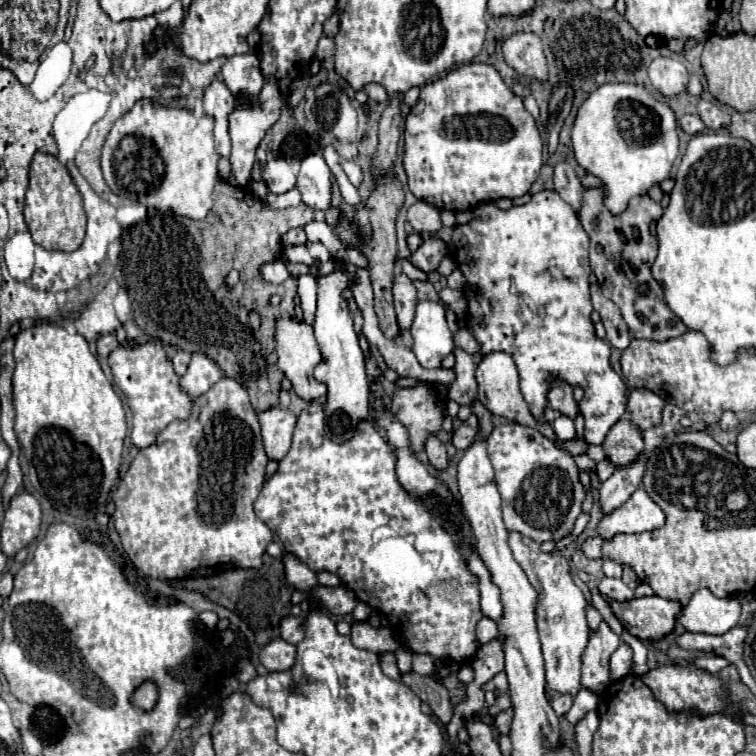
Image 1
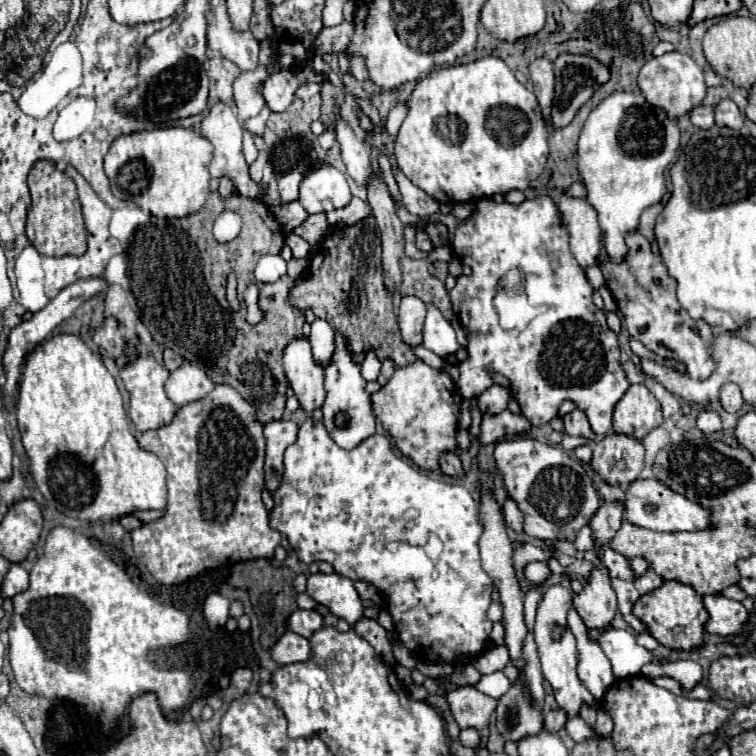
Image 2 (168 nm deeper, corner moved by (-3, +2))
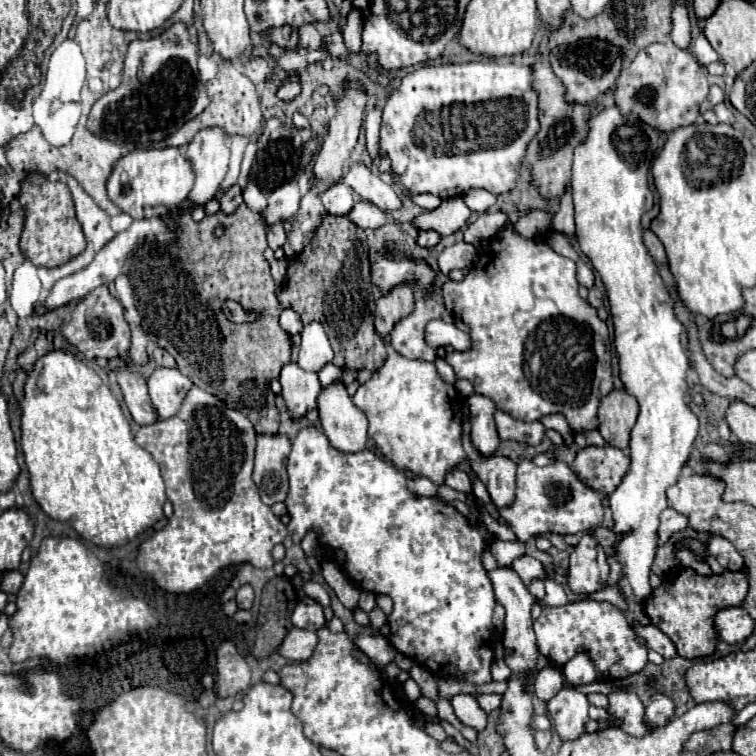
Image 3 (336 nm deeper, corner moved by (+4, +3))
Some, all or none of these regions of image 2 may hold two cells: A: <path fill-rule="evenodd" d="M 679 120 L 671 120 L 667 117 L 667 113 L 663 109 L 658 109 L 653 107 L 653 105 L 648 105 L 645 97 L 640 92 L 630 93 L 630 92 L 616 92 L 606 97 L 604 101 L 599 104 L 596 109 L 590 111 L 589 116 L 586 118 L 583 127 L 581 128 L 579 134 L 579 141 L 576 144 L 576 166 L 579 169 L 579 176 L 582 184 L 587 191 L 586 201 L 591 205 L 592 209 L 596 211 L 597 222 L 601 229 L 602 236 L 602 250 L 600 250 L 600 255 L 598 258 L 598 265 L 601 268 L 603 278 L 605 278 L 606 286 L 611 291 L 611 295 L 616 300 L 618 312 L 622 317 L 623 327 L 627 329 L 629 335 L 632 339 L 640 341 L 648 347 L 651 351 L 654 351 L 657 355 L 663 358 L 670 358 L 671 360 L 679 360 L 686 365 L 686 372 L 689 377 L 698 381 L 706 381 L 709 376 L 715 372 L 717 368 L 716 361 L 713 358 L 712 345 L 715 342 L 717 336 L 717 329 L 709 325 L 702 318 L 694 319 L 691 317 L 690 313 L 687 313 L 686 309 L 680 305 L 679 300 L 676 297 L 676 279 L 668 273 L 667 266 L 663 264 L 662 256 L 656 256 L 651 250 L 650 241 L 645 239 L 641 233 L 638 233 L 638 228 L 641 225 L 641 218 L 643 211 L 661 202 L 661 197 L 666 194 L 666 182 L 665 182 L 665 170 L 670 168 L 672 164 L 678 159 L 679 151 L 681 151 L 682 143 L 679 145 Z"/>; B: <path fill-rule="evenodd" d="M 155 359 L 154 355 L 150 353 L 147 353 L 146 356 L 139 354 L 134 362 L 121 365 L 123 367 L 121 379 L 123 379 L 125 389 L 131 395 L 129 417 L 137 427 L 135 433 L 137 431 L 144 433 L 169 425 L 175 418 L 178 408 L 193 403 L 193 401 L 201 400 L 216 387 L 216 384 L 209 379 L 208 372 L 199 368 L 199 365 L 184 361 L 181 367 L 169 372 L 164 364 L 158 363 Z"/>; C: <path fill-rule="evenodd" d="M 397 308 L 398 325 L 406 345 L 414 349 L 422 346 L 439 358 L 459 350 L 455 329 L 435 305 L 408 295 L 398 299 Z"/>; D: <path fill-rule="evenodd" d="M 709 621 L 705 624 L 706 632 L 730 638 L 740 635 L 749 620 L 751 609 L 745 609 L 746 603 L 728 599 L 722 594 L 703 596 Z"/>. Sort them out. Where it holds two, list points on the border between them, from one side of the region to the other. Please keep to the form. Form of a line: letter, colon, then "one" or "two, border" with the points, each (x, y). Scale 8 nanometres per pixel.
A: two, border (637, 232), (630, 233), (625, 238), (628, 251), (620, 262), (613, 262), (603, 249)
B: two, border (170, 372), (164, 381), (164, 393), (178, 407)
C: two, border (428, 304), (422, 326), (422, 345)
D: one

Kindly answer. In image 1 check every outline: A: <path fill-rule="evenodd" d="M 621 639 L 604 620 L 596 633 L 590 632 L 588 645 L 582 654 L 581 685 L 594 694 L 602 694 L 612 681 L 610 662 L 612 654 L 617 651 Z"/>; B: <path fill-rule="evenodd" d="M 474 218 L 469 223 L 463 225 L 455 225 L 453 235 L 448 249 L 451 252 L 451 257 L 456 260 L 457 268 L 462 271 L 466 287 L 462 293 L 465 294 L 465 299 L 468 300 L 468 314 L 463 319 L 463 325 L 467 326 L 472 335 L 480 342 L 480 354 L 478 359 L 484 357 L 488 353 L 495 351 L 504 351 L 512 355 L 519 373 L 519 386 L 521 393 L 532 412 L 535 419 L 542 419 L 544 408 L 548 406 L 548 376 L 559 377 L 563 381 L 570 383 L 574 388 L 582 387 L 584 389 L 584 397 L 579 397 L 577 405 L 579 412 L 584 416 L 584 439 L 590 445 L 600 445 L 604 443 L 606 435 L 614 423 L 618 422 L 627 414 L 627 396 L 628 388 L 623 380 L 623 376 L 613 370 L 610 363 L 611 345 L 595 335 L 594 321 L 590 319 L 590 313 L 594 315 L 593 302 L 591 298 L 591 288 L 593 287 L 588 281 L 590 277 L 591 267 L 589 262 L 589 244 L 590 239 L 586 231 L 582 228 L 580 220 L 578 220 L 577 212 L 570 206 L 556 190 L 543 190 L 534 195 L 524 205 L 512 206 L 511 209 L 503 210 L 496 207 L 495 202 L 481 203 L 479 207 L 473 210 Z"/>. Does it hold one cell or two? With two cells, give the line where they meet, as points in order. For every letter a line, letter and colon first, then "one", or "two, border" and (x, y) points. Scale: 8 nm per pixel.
A: one
B: one

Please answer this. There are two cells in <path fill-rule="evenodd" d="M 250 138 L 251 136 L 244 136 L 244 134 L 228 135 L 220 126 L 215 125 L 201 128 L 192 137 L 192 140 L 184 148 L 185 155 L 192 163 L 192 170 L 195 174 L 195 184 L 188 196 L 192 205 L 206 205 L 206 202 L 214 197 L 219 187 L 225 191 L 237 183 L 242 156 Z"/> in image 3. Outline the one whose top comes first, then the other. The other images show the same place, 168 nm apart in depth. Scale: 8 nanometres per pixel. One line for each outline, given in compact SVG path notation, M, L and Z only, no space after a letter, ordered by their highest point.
M206 126L184 149L195 174L195 184L188 199L192 205L206 205L221 187L229 170L229 135L220 126Z
M231 134L229 135L229 145L231 147L231 157L229 163L229 170L226 173L224 181L221 183L222 191L230 189L234 184L237 183L237 178L241 170L242 156L244 150L250 142L251 136L244 136L244 134Z

